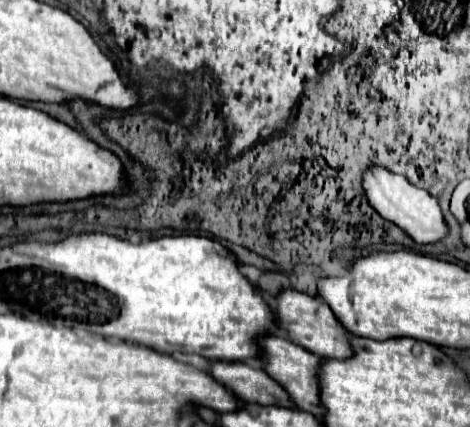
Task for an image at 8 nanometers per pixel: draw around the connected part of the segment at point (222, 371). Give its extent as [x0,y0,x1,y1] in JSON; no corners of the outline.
[210,363,294,407]

